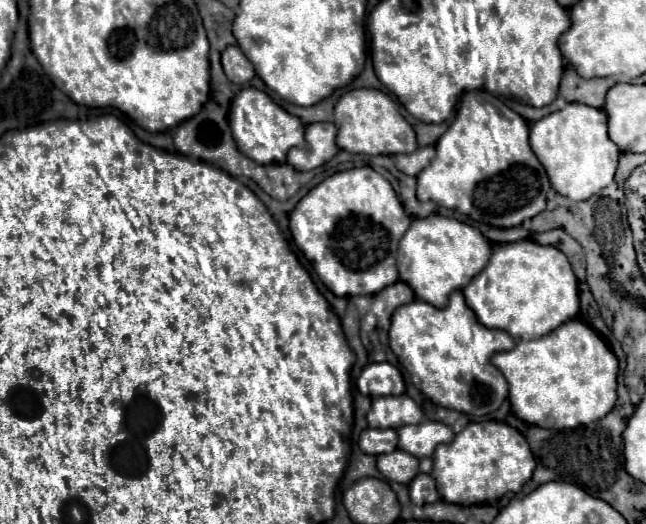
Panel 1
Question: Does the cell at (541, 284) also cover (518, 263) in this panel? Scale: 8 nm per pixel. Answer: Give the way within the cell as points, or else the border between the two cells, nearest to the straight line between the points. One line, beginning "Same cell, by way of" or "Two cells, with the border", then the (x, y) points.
Same cell, by way of (529, 275)

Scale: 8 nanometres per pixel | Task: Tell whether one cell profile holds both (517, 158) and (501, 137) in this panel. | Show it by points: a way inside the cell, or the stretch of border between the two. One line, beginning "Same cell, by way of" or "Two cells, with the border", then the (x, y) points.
Same cell, by way of (512, 145)

